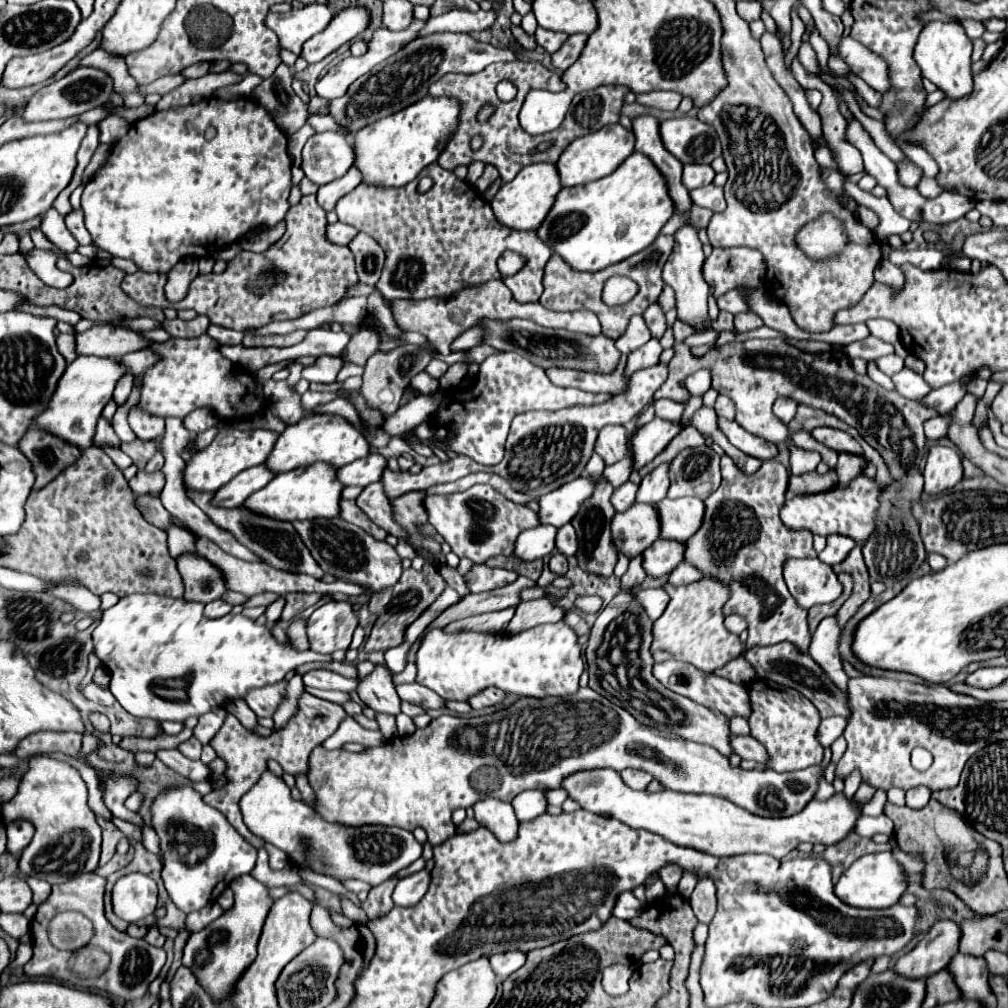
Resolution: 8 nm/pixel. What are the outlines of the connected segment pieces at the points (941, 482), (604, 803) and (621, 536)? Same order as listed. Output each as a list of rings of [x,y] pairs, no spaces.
[[[934,445],[928,451],[924,469],[924,491],[938,495],[944,489],[954,487],[962,479],[962,459],[952,447]]]
[[[612,769],[574,773],[564,779],[562,787],[570,793],[572,799],[576,799],[582,805],[582,809],[590,813],[608,813],[610,817],[634,829],[646,829],[658,833],[680,847],[692,847],[716,857],[766,853],[776,859],[782,859],[802,841],[822,843],[826,847],[836,845],[854,831],[856,821],[862,815],[862,803],[844,797],[844,793],[834,793],[826,801],[810,801],[806,809],[802,809],[792,817],[766,819],[748,813],[746,809],[730,803],[724,797],[688,795],[676,791],[662,791],[662,793],[634,791],[628,789],[622,777]]]
[[[634,503],[624,513],[616,513],[612,519],[614,545],[634,557],[648,549],[660,537],[660,521],[656,521],[656,505]]]

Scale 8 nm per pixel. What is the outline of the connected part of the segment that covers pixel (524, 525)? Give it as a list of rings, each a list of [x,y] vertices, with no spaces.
[[[474,485],[464,493],[452,495],[424,495],[422,505],[428,513],[428,523],[446,539],[452,551],[462,559],[484,563],[496,555],[512,555],[516,537],[530,527],[540,525],[538,513],[526,505],[506,499],[490,485]]]

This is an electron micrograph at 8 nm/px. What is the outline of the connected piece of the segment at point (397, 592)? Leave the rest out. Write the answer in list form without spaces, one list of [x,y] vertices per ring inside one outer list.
[[[428,563],[428,565],[424,565],[422,571],[406,569],[400,577],[400,585],[394,585],[394,587],[380,591],[380,593],[374,593],[368,607],[372,613],[378,615],[378,619],[372,627],[370,637],[364,643],[364,649],[368,649],[368,651],[382,649],[384,651],[384,649],[390,649],[390,647],[404,643],[408,625],[414,623],[438,599],[438,595],[444,591],[444,587],[446,587],[446,581],[442,579],[440,571]]]

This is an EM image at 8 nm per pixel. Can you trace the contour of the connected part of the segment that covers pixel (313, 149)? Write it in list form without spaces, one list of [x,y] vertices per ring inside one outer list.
[[[334,131],[316,133],[304,145],[302,159],[306,177],[318,185],[326,185],[342,177],[352,167],[352,141],[348,141],[346,135]]]

